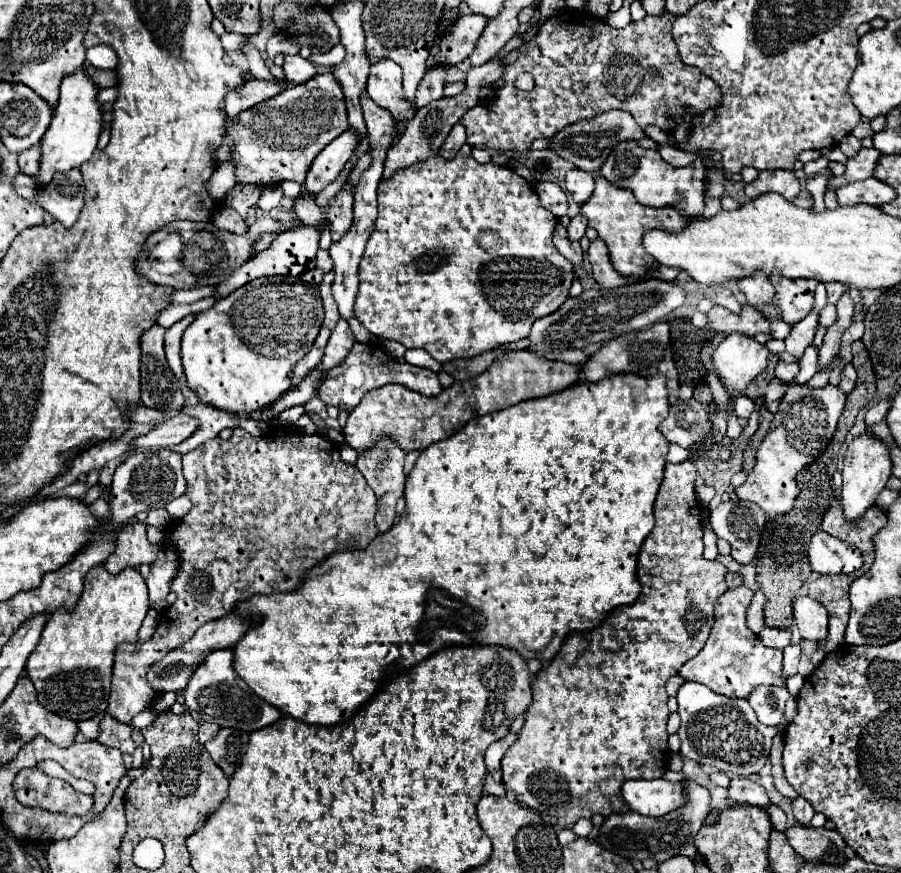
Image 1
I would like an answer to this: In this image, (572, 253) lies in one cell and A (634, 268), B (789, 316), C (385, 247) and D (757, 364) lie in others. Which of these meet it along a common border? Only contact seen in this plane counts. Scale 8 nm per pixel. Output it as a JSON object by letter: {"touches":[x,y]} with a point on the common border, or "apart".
{"A":"apart","B":"apart","C":{"touches":[559,250]},"D":"apart"}

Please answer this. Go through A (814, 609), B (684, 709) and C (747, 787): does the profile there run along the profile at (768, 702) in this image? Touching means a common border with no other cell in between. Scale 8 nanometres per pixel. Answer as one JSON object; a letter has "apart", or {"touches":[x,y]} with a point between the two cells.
{"A":"apart","B":{"touches":[764,723]},"C":"apart"}

